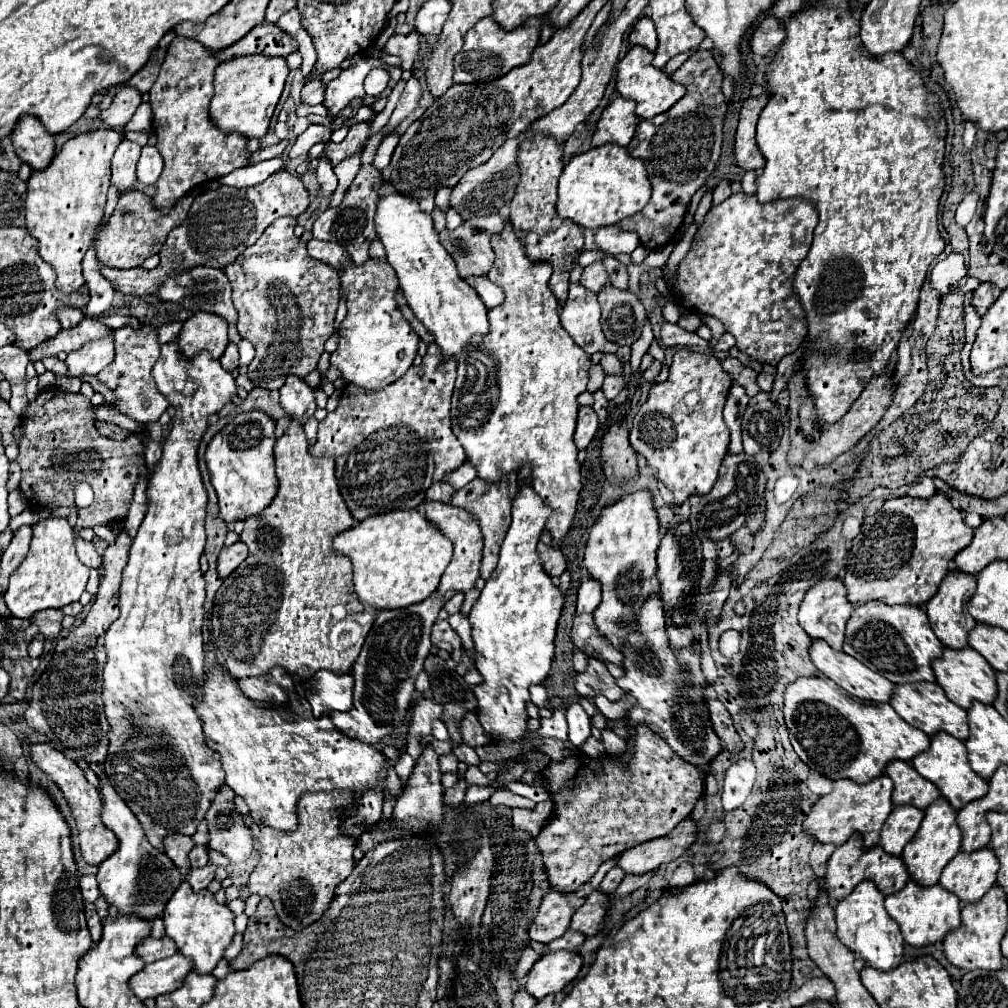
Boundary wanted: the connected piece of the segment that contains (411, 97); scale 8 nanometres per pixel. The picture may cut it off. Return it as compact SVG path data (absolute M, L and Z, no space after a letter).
M412 77L412 79L406 83L406 89L404 89L404 93L402 93L402 97L400 97L400 101L398 101L398 105L396 105L396 109L394 109L388 125L386 125L384 129L392 129L392 127L396 127L404 117L408 117L408 115L418 107L420 95L422 95L420 83L418 83L418 79Z

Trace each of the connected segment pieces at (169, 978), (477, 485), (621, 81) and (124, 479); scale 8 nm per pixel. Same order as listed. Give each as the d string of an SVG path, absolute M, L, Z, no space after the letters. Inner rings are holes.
M182 953L172 957L148 963L140 973L130 979L130 989L138 999L158 997L164 993L172 993L182 987L186 975L194 969L192 959L186 959Z
M516 473L506 475L506 479L498 479L498 483L482 483L482 479L474 479L470 481L466 487L458 489L452 497L452 505L462 507L466 511L470 511L482 527L482 535L484 535L484 557L482 557L482 567L480 567L480 577L484 581L490 579L496 563L498 563L498 551L502 545L502 539L506 537L506 531L510 527L510 507L512 507L512 499L518 493L518 483L516 483Z
M630 47L626 57L620 59L618 73L616 73L616 91L624 99L632 99L636 103L636 115L640 119L652 119L652 117L668 111L686 93L684 85L674 83L662 69L656 69L652 65L652 53L642 47Z
M40 391L24 411L18 437L20 455L16 461L22 467L20 491L30 505L48 505L52 509L72 507L74 485L78 481L86 481L94 489L94 503L80 511L76 531L124 519L132 505L138 477L148 473L142 457L142 441L136 435L130 435L124 441L102 437L90 419L90 409L92 403L82 393L56 391L44 401L44 391Z

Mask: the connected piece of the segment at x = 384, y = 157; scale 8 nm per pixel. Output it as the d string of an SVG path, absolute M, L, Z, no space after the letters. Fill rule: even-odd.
M388 135L388 137L380 143L380 147L378 147L378 151L376 151L376 157L374 157L374 161L372 161L374 169L380 169L380 171L382 171L382 169L388 167L396 143L398 143L398 135Z

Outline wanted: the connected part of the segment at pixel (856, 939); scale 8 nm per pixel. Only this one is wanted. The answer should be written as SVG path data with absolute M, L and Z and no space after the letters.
M862 881L852 895L842 899L836 907L836 925L838 925L838 939L856 955L860 955L866 965L886 971L894 969L902 963L902 953L904 953L904 939L900 933L898 923L890 919L890 915L884 909L884 895L874 887L870 881Z

